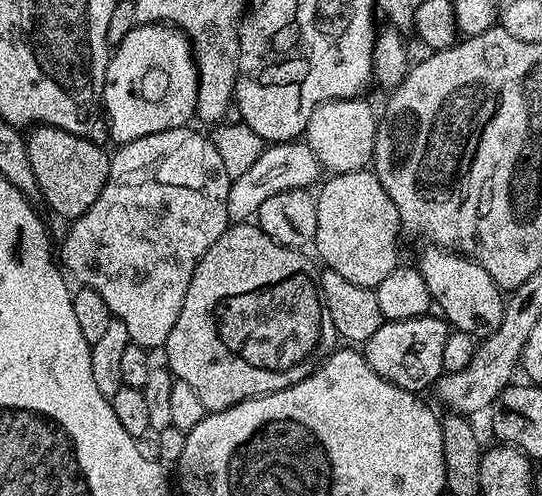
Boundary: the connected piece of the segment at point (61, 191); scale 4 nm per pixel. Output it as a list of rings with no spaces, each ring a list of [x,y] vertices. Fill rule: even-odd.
[[[40,124],[28,131],[25,143],[27,156],[31,156],[31,168],[35,172],[37,193],[61,218],[72,220],[83,216],[99,192],[107,184],[110,155],[101,146],[96,146],[85,134],[72,134],[63,128]]]

